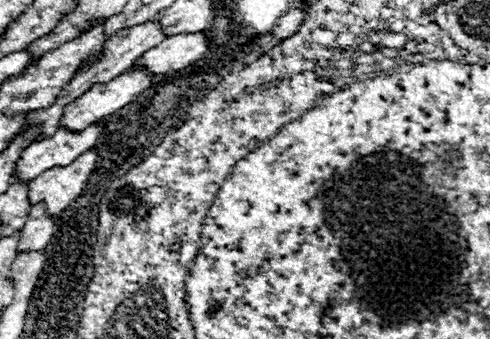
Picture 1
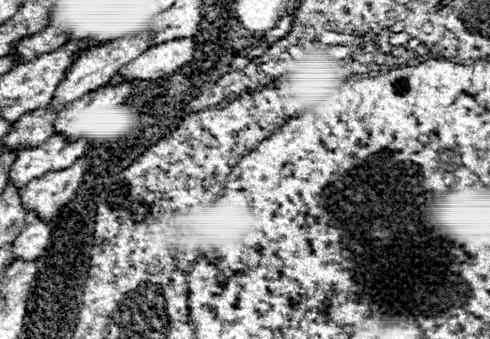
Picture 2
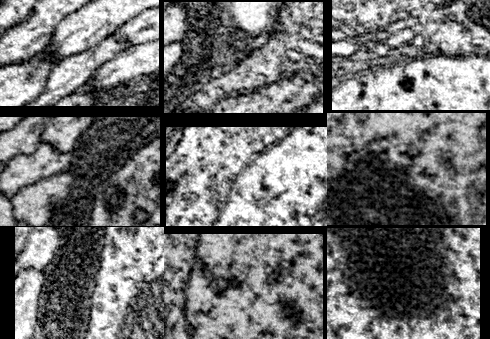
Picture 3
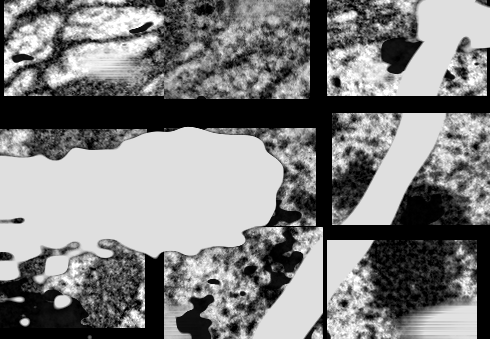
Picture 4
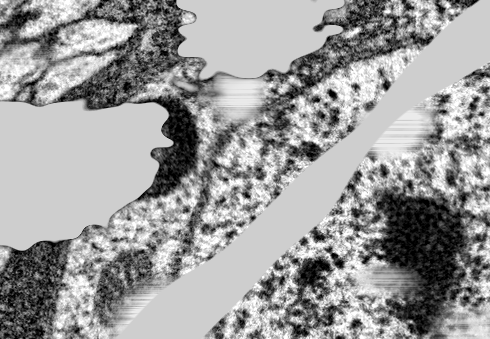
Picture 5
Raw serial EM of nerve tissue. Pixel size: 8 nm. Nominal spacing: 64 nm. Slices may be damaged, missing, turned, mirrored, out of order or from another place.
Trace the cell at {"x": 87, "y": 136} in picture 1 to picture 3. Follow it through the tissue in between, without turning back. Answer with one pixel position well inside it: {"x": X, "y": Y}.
{"x": 21, "y": 171}

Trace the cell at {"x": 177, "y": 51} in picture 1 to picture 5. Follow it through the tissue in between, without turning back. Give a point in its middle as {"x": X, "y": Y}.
{"x": 60, "y": 80}

